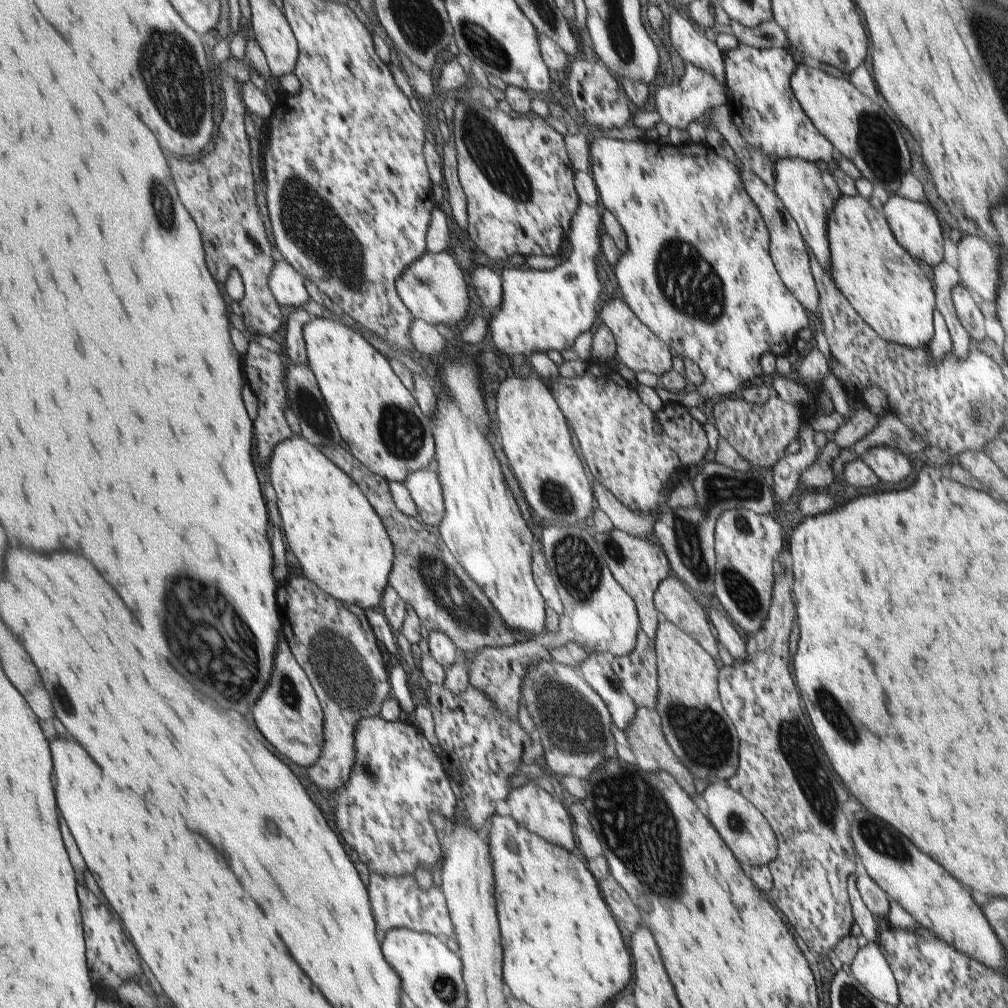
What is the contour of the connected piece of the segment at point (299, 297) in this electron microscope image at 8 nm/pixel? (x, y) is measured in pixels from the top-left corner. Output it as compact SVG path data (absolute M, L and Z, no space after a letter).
M284 258L276 262L269 282L280 304L297 309L311 300L305 286L305 279L306 277Z

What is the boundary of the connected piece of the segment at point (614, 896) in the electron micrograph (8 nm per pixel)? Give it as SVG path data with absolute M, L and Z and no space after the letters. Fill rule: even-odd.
M611 875L603 880L597 880L597 884L601 888L602 898L608 906L612 917L617 922L621 922L625 930L629 932L641 925L641 918L635 905Z

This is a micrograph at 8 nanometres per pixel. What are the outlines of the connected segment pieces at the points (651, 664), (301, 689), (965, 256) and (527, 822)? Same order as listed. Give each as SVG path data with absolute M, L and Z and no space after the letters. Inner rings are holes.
M641 631L636 636L633 652L608 658L614 672L622 680L625 692L636 701L637 708L653 709L658 695L654 639Z
M282 628L275 661L271 686L265 689L255 708L257 726L283 756L301 766L313 766L320 759L324 747L324 708L308 672L294 655Z
M963 236L955 245L959 284L985 302L996 297L997 256L979 236Z
M535 780L528 781L517 789L513 789L507 798L510 807L510 814L520 824L525 825L531 832L538 834L541 838L559 844L570 851L579 846L575 846L575 832L573 832L573 820L571 814L567 812L567 807L562 802L557 802L547 790L544 790L535 783Z

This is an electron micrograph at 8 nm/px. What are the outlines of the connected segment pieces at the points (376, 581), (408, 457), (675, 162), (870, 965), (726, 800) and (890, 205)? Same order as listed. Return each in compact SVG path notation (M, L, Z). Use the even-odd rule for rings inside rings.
M302 435L280 442L270 472L289 548L299 561L299 573L356 609L382 606L396 562L395 545L380 513L358 484Z
M314 318L304 328L310 368L315 373L321 392L335 417L348 449L369 470L385 477L389 482L404 483L415 471L429 468L436 456L436 438L429 415L423 412L414 394L411 394L401 378L395 374L383 354L373 348L359 332L345 326L345 322Z
M593 134L591 138L590 153L592 156L592 175L596 180L599 192L599 206L606 208L621 224L627 236L627 252L622 252L617 264L612 268L614 278L619 284L619 290L625 304L632 309L637 318L641 320L661 341L669 345L674 353L681 359L692 360L702 372L703 382L699 386L691 386L681 392L680 403L686 407L695 406L697 402L705 399L716 400L726 398L727 394L734 393L737 386L741 386L747 380L751 381L753 376L759 376L759 352L771 352L774 356L785 356L789 348L793 346L795 334L809 324L803 306L795 300L795 297L785 288L781 282L771 257L769 256L768 229L764 224L757 207L747 196L741 179L739 170L731 162L718 156L707 144L700 145L689 142L687 145L678 147L671 144L662 145L661 142L647 141L639 139L636 142L621 141L611 138L601 137ZM659 246L661 246L661 280L657 274L657 264L659 264Z
M877 942L867 943L860 948L852 964L846 969L873 998L889 1006L897 1006L896 982Z
M725 781L707 785L702 795L707 804L709 820L712 821L721 838L725 838L725 844L729 844L733 852L737 852L737 860L741 860L747 866L765 866L767 862L776 858L777 843L773 831L759 810L745 797L725 786Z
M889 196L882 204L883 212L891 225L892 235L900 243L901 248L909 253L913 259L921 260L923 264L936 267L943 260L943 240L941 240L941 228L933 214L931 207L925 206L921 201L910 201L905 197Z

